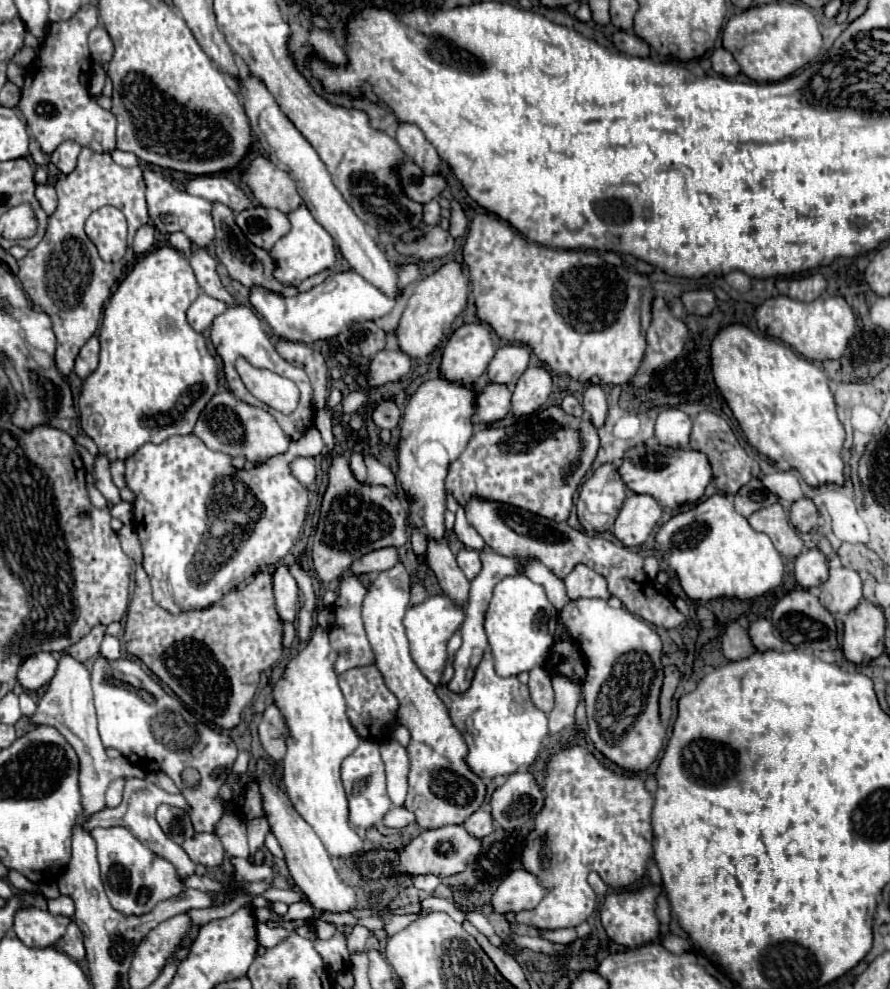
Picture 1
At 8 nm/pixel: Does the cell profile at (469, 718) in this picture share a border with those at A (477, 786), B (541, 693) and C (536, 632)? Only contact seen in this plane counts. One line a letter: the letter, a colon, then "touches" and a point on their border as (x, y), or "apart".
A: touches (460, 734)
B: touches (533, 703)
C: touches (494, 666)

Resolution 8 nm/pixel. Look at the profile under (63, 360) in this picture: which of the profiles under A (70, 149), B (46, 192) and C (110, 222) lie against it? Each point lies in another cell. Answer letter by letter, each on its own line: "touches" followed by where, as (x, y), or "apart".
A: touches (75, 164)
B: touches (56, 197)
C: touches (94, 243)

